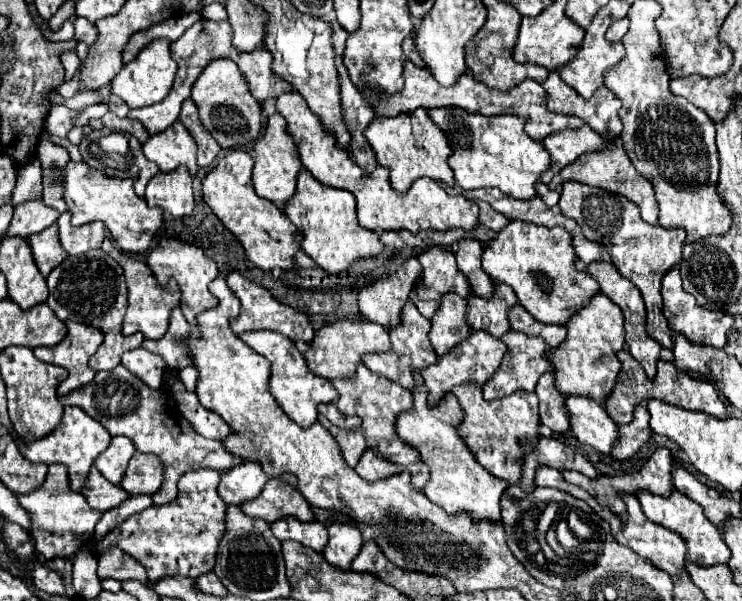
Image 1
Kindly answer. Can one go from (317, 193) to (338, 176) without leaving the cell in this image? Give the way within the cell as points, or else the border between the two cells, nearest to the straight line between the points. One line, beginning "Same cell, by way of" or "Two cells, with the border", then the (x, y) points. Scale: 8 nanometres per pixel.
Two cells, with the border (303, 167), (307, 168), (318, 182), (326, 186), (333, 186), (334, 188), (351, 192), (354, 195), (357, 206), (358, 222), (363, 227), (376, 231)

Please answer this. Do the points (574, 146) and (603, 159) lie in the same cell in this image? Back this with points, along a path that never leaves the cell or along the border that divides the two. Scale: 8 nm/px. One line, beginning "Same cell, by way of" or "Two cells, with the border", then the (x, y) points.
Two cells, with the border (561, 171), (562, 168), (572, 164), (583, 153), (604, 149), (606, 147), (606, 138)

